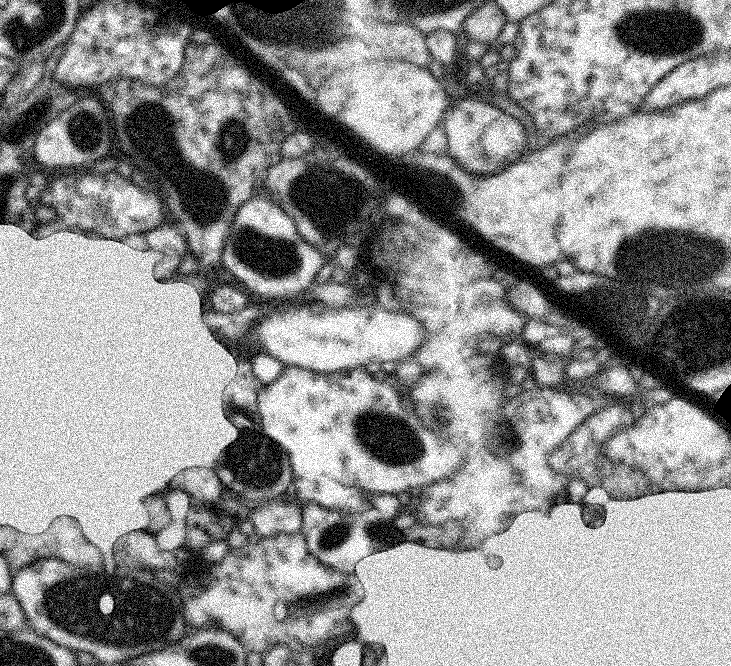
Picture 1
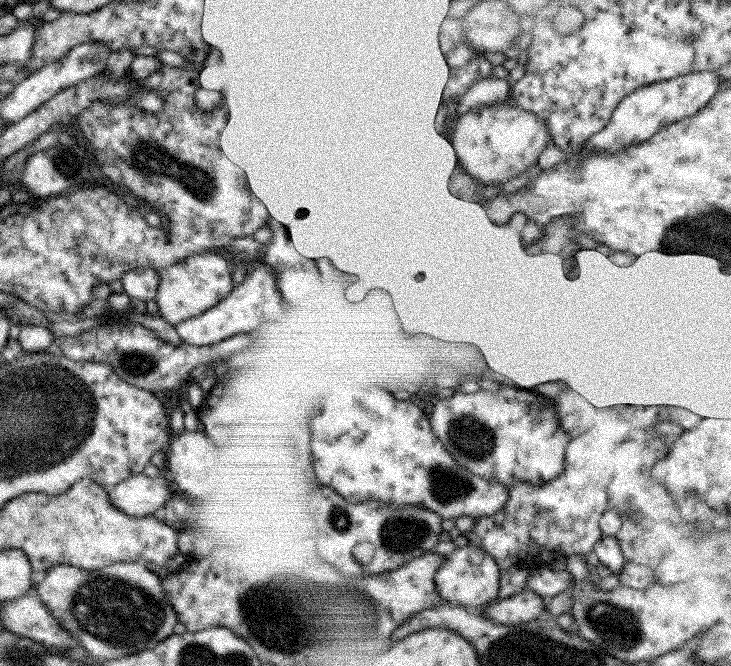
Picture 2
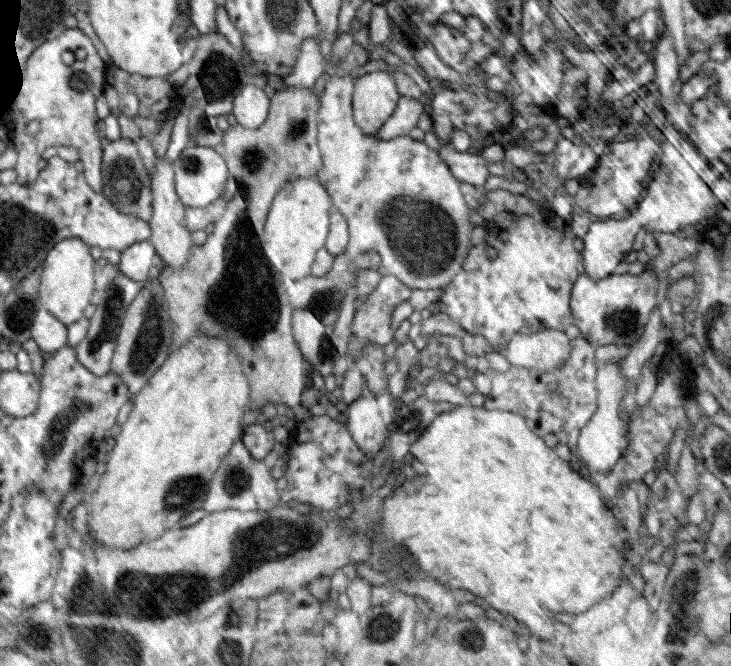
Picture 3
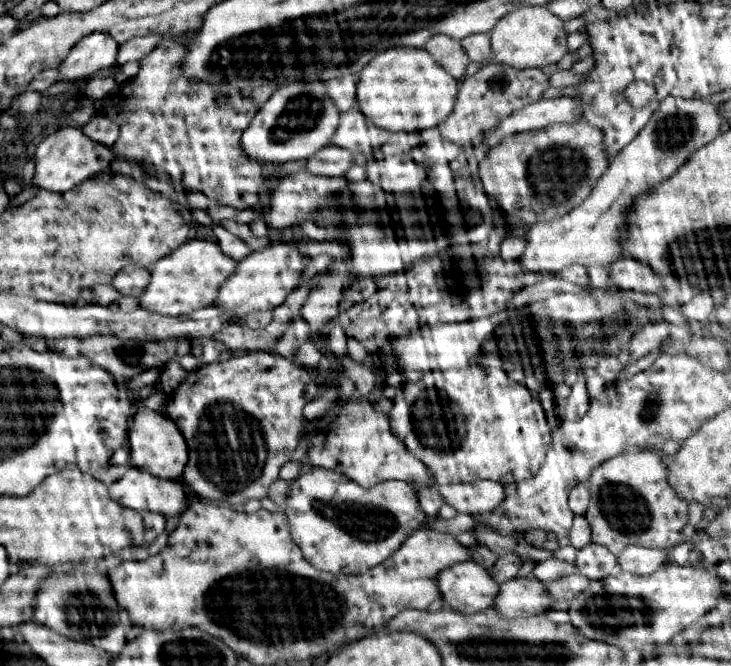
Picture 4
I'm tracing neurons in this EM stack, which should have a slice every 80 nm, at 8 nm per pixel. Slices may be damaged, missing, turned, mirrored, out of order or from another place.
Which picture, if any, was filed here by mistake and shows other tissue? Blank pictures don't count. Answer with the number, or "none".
3

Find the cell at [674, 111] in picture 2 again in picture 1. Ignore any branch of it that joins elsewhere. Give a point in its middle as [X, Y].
[696, 78]

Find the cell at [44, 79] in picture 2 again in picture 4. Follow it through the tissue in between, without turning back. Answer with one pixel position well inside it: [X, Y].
[95, 54]

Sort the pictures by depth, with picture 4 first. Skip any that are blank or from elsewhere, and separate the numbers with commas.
4, 2, 1

